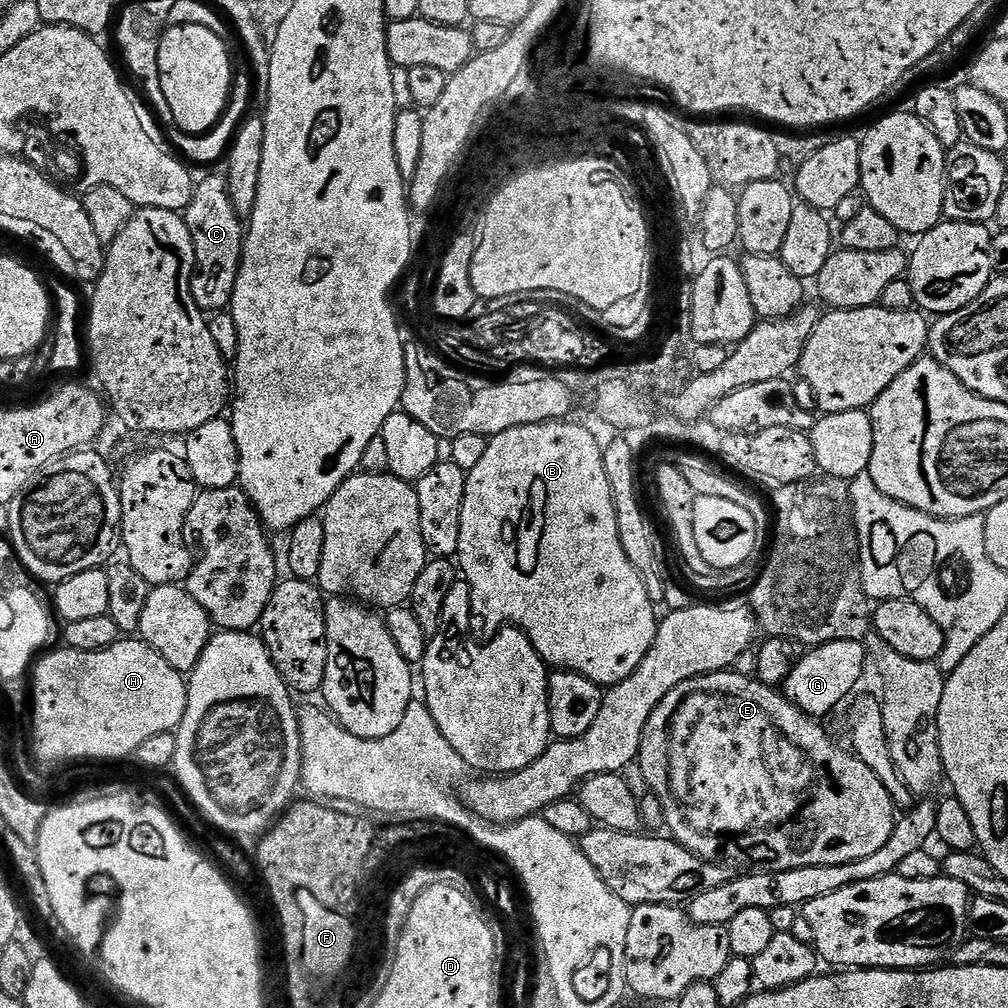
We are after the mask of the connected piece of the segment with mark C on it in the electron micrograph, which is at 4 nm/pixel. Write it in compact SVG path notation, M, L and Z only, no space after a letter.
M220 175L208 176L201 183L199 181L193 187L184 217L194 242L196 269L191 284L194 300L206 314L225 311L232 302L245 237L242 218L230 201L227 179Z

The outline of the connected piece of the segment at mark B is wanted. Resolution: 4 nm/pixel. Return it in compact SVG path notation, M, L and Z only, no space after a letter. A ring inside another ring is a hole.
M551 420L545 424L523 424L489 439L486 455L479 460L478 466L474 466L474 470L466 474L468 481L466 494L462 498L462 534L458 534L456 556L459 571L472 591L470 628L473 633L488 631L488 634L495 634L505 626L518 628L526 634L526 638L530 638L534 650L544 659L545 665L565 672L577 672L582 674L582 678L590 678L590 682L601 686L611 686L630 678L630 674L638 670L642 658L646 658L656 637L658 615L656 616L657 609L646 590L644 580L638 570L634 570L630 558L626 558L626 550L622 550L616 503L612 497L610 482L606 478L601 441L596 441L596 436L590 429L572 423Z

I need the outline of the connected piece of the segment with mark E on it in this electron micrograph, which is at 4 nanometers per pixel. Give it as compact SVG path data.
M736 671L707 672L705 676L695 676L674 686L674 690L670 690L670 694L666 694L666 698L662 698L662 702L658 702L654 714L650 714L650 722L646 722L646 730L642 734L640 743L638 765L640 764L640 772L644 775L645 782L648 783L647 791L655 794L662 802L662 810L666 814L666 829L670 833L671 839L679 842L686 850L698 854L703 860L723 862L728 866L741 864L744 867L741 869L744 870L756 870L761 867L760 847L764 844L763 867L770 872L781 872L786 870L786 856L794 854L794 848L820 848L822 804L818 804L818 802L814 804L814 800L818 800L816 796L824 796L824 794L820 794L820 792L816 794L816 788L810 788L810 786L812 784L816 786L818 782L828 780L828 784L832 788L830 794L832 792L856 794L856 838L850 840L854 844L844 854L842 862L858 862L862 858L870 858L870 854L878 854L878 850L882 850L882 846L886 846L886 838L890 838L898 819L898 809L892 803L886 786L882 786L882 782L878 782L878 774L874 774L874 770L870 770L870 766L866 766L866 762L859 760L855 752L847 747L839 748L832 741L831 734L820 725L823 723L817 717L808 716L802 710L798 710L798 706L794 706L784 697L783 691L777 690L773 685L763 684L755 675L743 676L742 673Z

